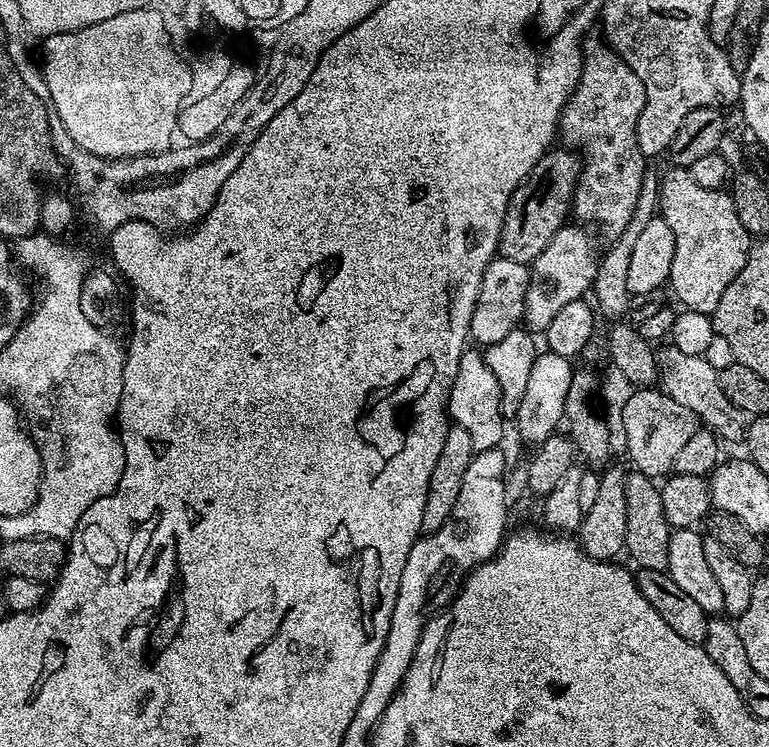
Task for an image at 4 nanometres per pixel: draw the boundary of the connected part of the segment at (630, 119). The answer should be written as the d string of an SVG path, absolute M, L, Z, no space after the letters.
M611 47L596 48L589 51L584 58L580 81L572 95L568 97L566 106L560 115L558 125L558 136L569 149L575 150L582 157L580 177L576 183L576 193L572 199L573 217L577 216L579 223L584 226L588 224L601 224L608 238L618 237L626 229L626 224L633 217L634 208L637 205L639 190L646 165L646 158L636 145L636 131L638 130L638 118L642 114L642 106L646 102L646 90L626 66L626 62Z

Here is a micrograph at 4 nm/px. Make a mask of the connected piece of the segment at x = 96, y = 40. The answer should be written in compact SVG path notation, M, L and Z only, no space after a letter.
M147 6L145 8L140 8L136 10L129 10L124 14L117 14L114 18L108 18L104 22L95 22L93 25L86 26L84 29L74 30L73 32L68 33L58 33L53 36L47 36L42 40L42 46L44 46L44 64L42 63L42 71L44 73L44 81L46 82L46 90L50 90L50 108L54 113L55 119L56 116L60 121L58 121L59 127L62 127L66 130L66 134L70 134L70 138L74 138L76 145L81 148L84 153L89 156L101 156L104 160L124 160L128 156L154 156L157 152L166 152L173 147L174 141L172 141L172 135L176 132L176 119L180 116L180 107L184 104L184 99L191 97L194 92L194 85L192 86L192 72L193 69L190 67L188 69L188 64L183 60L182 57L176 53L176 48L172 45L172 36L168 33L168 24L164 21L164 16L159 12L158 9L154 6Z

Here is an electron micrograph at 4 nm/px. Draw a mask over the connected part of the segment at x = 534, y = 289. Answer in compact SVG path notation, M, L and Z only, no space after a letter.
M575 227L560 228L558 234L550 238L550 246L546 246L546 250L542 250L542 254L538 254L538 258L530 265L532 277L528 283L523 323L527 331L533 334L547 333L550 322L554 322L562 306L585 299L595 282L598 252L596 254L591 238L584 233L587 231L583 227Z

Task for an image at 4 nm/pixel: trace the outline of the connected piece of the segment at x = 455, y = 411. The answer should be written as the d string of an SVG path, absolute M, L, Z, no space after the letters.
M469 347L458 362L458 374L454 374L454 386L448 399L448 414L451 423L462 430L470 430L470 442L474 442L477 452L501 447L506 418L500 409L500 387L498 380L486 366L483 351L479 347Z

